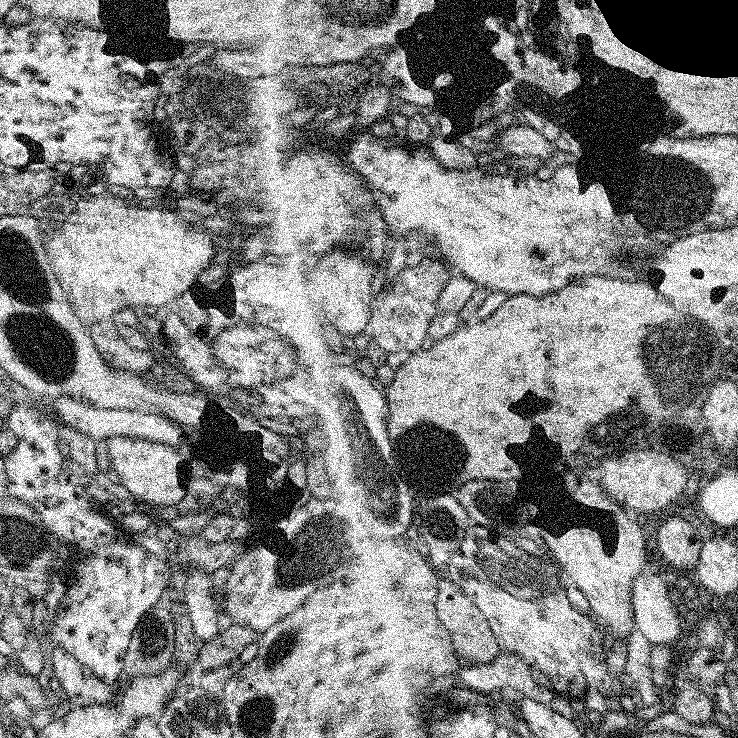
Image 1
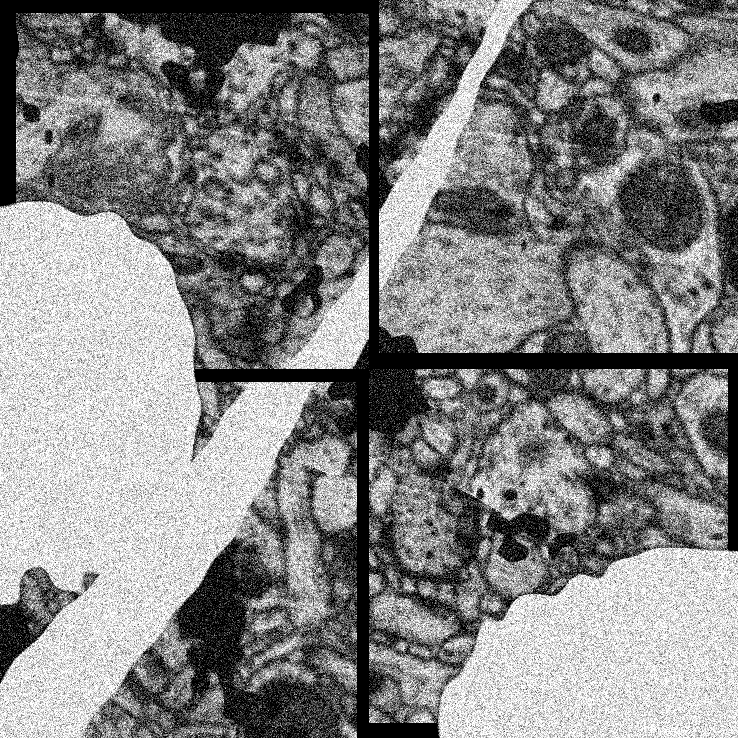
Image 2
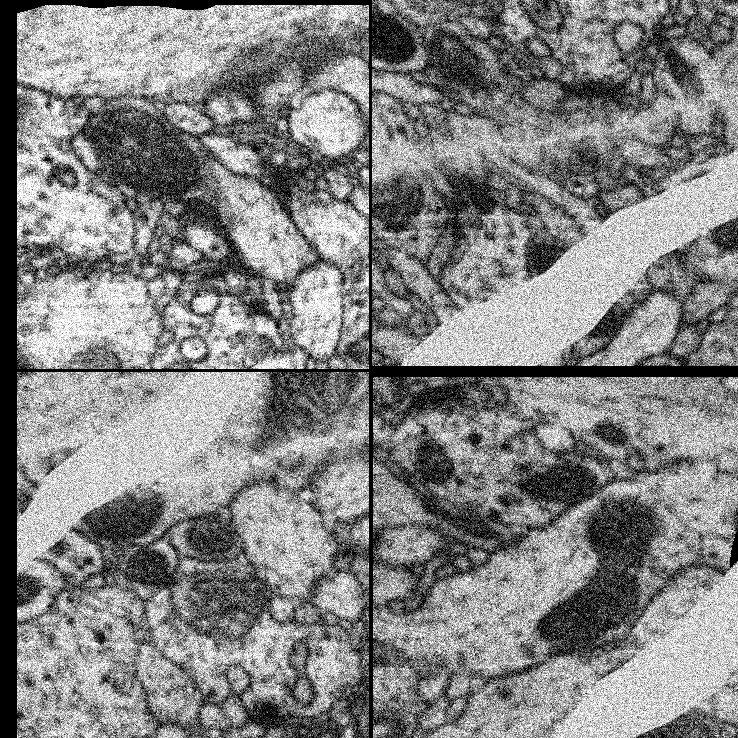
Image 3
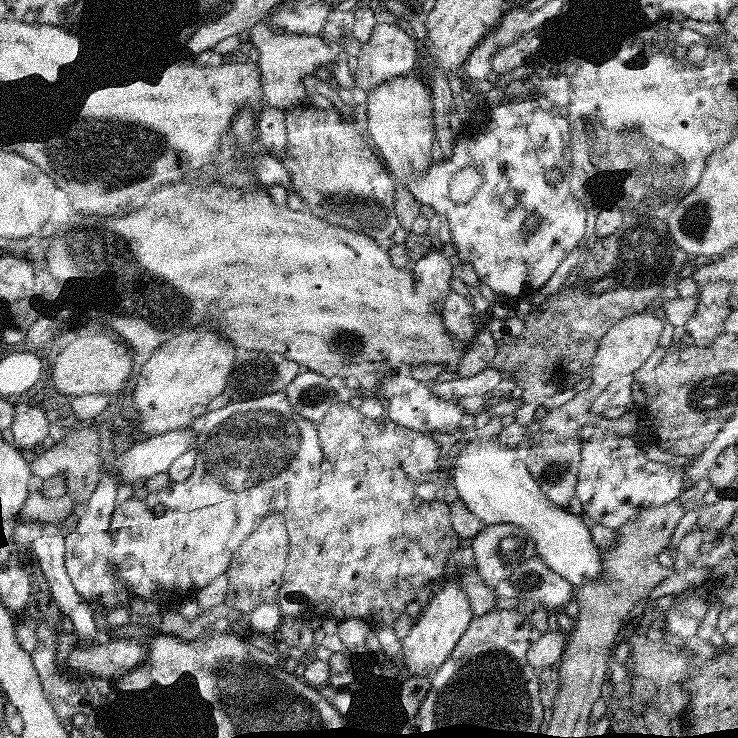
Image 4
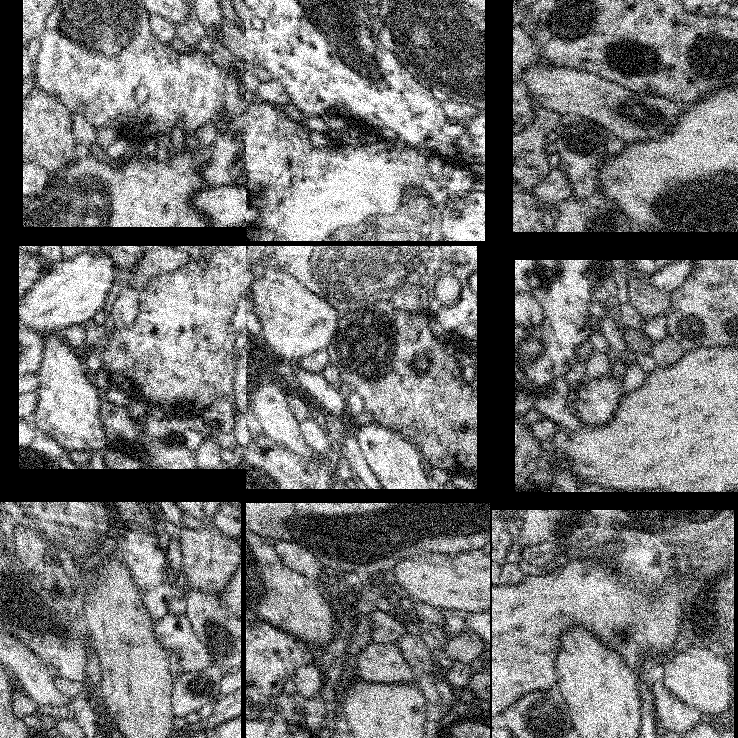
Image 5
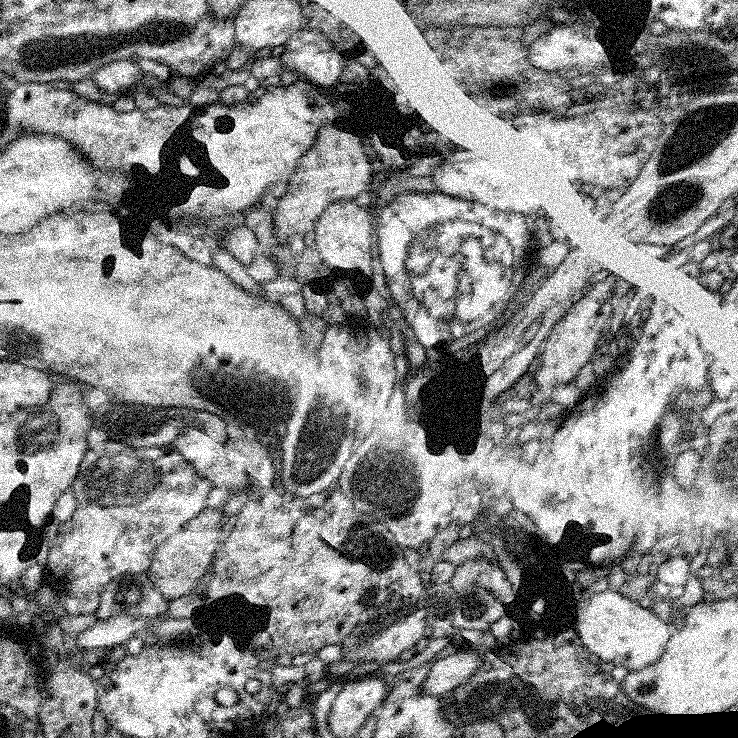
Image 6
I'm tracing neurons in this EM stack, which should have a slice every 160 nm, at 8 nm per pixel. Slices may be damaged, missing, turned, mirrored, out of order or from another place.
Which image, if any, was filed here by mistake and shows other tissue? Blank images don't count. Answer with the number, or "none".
none

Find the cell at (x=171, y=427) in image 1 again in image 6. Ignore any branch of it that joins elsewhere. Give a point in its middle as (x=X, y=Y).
(x=512, y=371)

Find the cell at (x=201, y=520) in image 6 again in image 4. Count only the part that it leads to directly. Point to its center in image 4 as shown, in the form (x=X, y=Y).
(x=253, y=571)

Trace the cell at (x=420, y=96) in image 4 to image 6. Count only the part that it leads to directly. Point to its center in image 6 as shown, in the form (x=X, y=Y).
(x=343, y=236)

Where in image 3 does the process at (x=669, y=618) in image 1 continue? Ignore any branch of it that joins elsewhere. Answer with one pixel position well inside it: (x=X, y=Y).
(x=338, y=593)

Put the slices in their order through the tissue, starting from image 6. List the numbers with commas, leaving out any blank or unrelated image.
6, 1, 3, 4, 5, 2

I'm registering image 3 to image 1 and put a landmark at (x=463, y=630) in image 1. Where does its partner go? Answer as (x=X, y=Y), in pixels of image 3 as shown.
(x=163, y=683)

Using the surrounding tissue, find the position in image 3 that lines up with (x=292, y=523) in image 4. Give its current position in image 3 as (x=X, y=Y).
(x=127, y=665)

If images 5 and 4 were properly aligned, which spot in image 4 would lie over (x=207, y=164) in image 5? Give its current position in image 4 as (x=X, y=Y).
(x=90, y=625)

